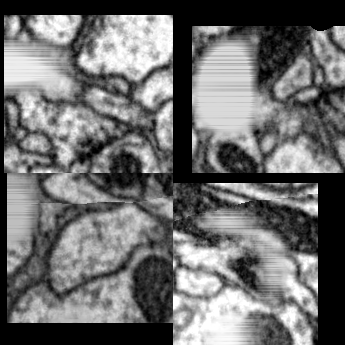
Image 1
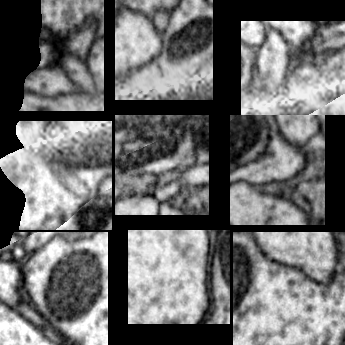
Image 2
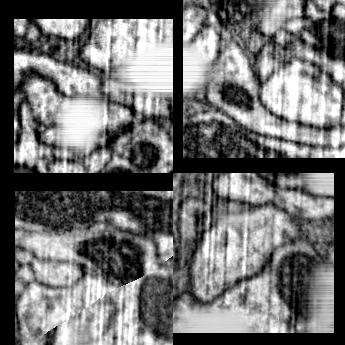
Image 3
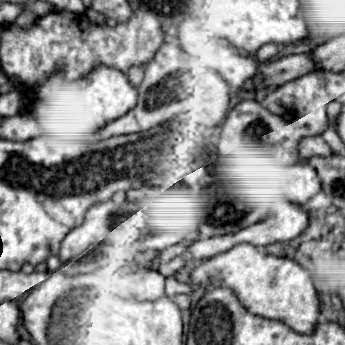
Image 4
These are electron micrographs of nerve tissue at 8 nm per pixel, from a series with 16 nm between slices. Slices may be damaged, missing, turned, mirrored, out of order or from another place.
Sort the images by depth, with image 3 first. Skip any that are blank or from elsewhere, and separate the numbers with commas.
3, 1, 2, 4

